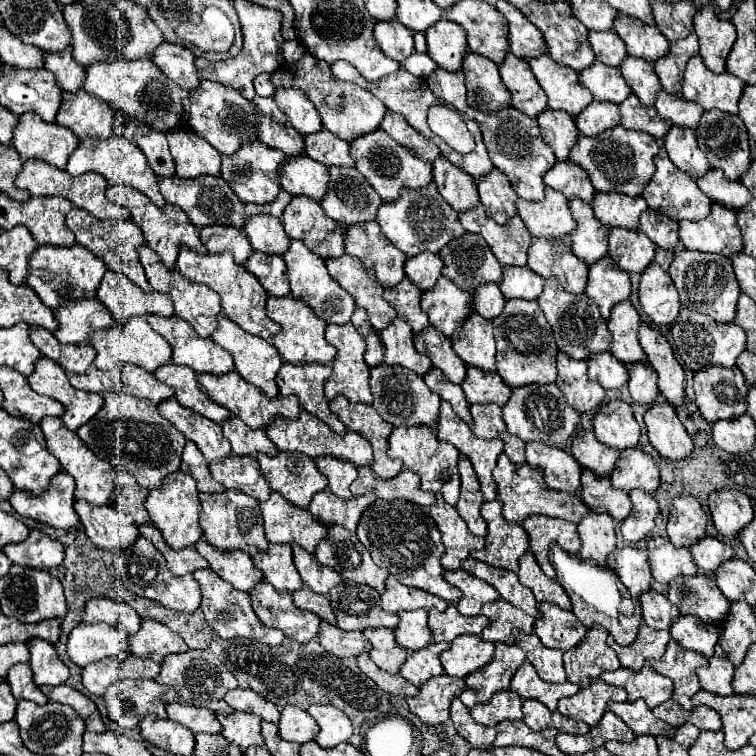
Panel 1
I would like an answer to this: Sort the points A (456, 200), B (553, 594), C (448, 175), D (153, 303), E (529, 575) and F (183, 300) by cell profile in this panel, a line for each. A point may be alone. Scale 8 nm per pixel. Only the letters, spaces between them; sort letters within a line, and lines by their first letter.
A C
B E
D
F

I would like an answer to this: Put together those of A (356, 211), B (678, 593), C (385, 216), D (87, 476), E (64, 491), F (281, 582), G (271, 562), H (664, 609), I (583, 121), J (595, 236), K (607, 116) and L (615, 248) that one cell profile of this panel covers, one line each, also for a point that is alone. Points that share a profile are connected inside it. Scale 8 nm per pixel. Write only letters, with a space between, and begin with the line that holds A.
A
B
C
D
E
F G
H
I K
J
L

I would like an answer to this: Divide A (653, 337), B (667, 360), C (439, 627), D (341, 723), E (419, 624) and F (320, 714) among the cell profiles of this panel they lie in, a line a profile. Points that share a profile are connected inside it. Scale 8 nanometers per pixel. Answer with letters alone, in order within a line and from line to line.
A B
C
D F
E

